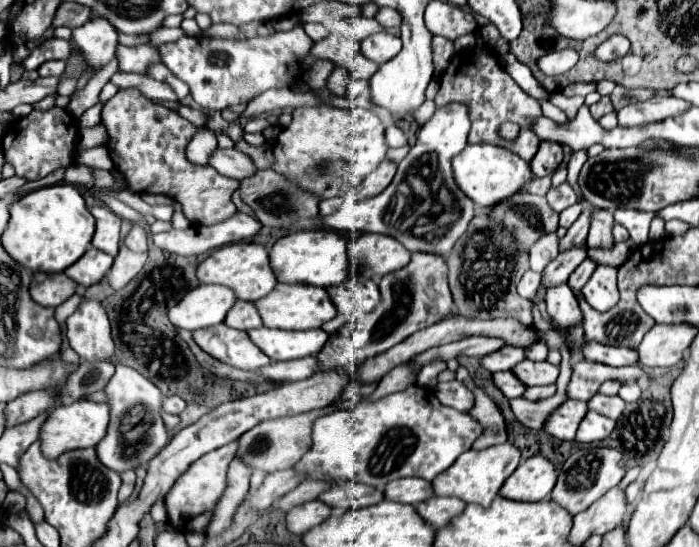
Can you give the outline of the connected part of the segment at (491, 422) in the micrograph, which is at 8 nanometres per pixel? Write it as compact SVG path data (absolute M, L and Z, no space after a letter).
M475 389L475 407L469 411L469 415L477 423L483 425L483 433L475 439L473 449L485 449L485 447L507 441L503 415L497 409L497 405L493 403L493 399L489 395L485 395L481 389Z

